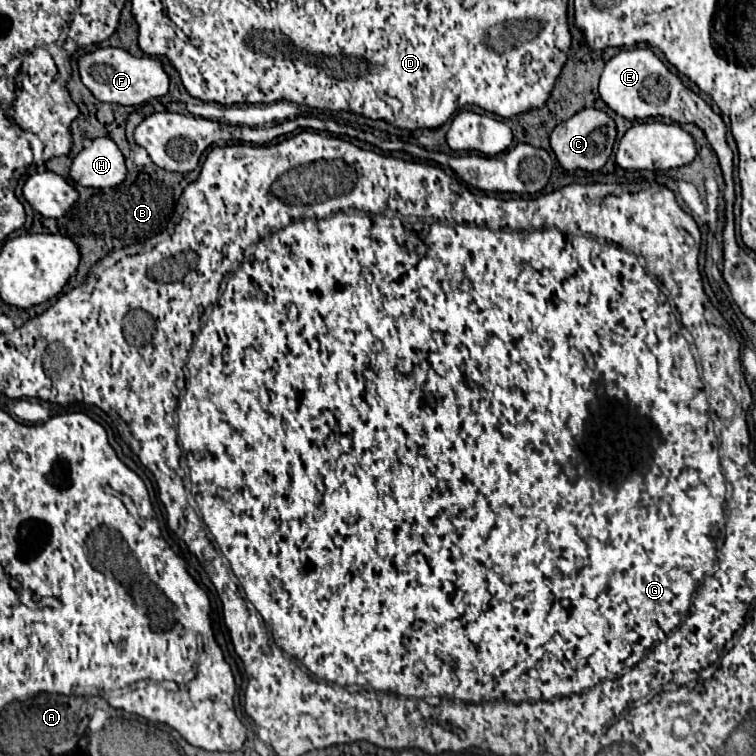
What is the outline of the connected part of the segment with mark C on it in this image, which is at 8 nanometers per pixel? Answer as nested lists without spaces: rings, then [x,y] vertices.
[[[585,108],[571,116],[569,120],[561,122],[553,132],[551,132],[551,148],[555,150],[555,156],[559,164],[565,170],[599,170],[605,166],[613,152],[613,144],[617,138],[617,124],[611,116],[607,116],[603,110],[597,108]]]

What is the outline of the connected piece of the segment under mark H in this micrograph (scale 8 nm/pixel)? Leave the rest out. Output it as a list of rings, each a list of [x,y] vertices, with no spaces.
[[[95,138],[71,164],[71,178],[81,186],[111,188],[121,184],[125,176],[125,156],[111,138]]]

